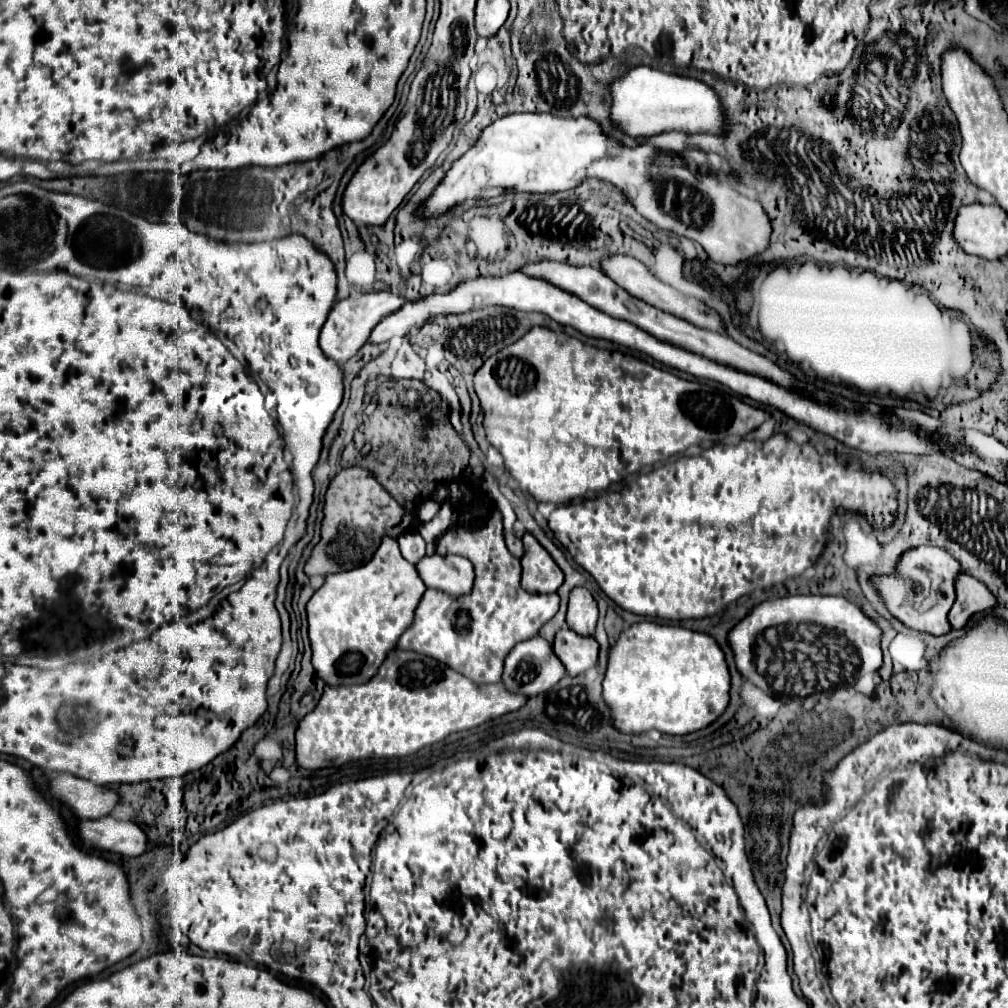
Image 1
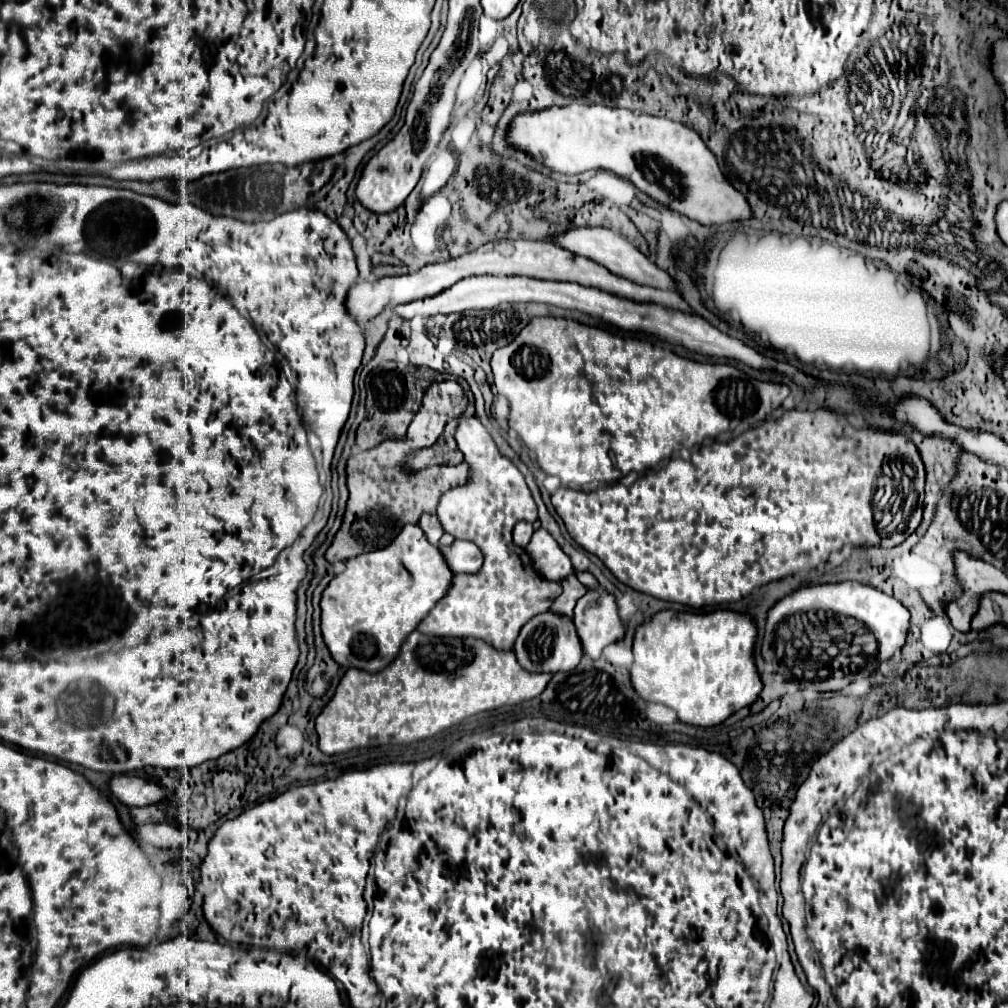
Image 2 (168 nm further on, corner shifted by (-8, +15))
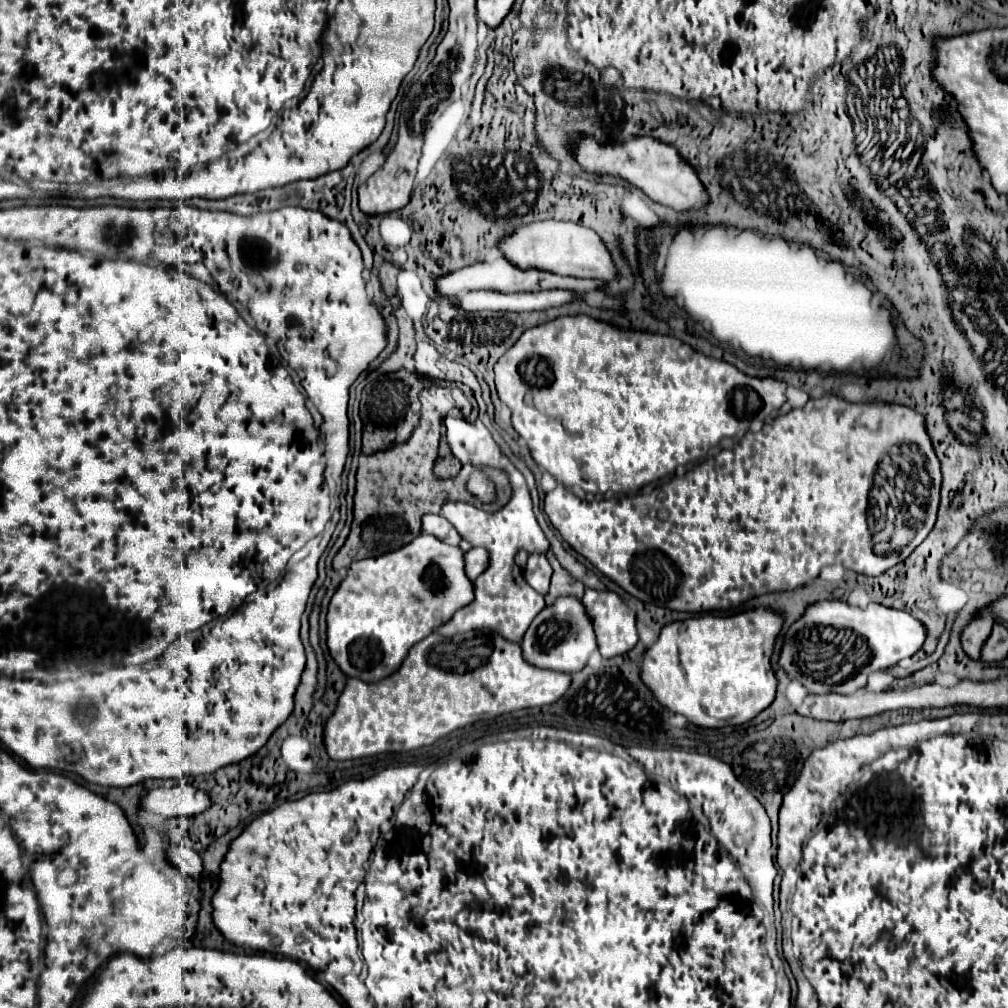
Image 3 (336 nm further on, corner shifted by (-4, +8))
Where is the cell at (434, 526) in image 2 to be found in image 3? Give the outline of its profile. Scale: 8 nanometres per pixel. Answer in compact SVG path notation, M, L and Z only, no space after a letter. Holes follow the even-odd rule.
M427 514L423 518L423 530L427 534L433 534L435 538L439 538L441 542L447 542L447 544L459 544L461 542L461 536L455 530L455 526L447 518L443 518L441 514Z

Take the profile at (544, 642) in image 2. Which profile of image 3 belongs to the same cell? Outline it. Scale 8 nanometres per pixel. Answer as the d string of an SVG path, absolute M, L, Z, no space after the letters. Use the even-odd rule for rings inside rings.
M567 596L557 598L553 606L547 606L543 612L539 612L521 640L523 656L529 664L535 664L537 668L555 668L561 672L579 672L587 664L589 656L597 650L597 638L589 618L577 612L579 604L579 600Z

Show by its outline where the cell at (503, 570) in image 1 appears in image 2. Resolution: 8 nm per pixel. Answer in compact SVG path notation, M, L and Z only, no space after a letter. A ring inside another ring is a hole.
M475 417L459 423L455 439L465 455L465 463L471 467L471 477L467 485L455 487L441 497L437 517L443 529L455 539L473 541L483 551L485 563L477 575L453 577L449 591L417 625L417 631L435 637L473 637L489 643L497 651L509 651L521 627L531 617L549 611L552 604L547 601L553 603L563 593L563 587L557 581L539 577L527 551L517 547L511 539L517 521L530 519L533 523L538 519L537 505L519 469L499 453L493 439ZM477 473L483 475L483 481L473 477Z

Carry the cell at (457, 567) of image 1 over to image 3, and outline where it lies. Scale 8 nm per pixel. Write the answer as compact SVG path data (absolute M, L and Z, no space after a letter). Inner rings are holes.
M471 548L467 552L467 576L475 580L489 566L489 554L485 548Z

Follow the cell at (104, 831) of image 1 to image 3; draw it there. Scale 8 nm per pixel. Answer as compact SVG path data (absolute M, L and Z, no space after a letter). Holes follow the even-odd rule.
M173 846L171 852L169 852L169 860L171 860L185 876L191 876L193 880L199 880L199 878L201 878L203 860L201 860L201 856L199 856L195 850L185 848L185 846Z

